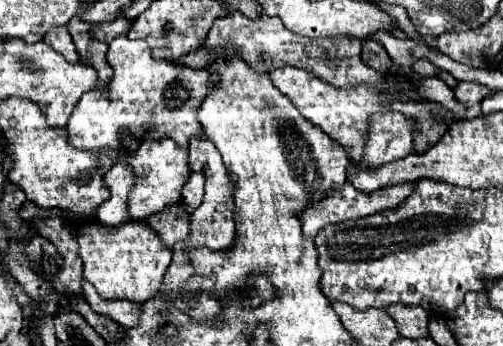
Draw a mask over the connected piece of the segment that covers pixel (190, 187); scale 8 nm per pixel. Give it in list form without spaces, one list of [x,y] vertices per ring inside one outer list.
[[[192,174],[190,182],[182,190],[182,202],[186,204],[186,210],[192,214],[204,200],[204,176],[202,174]]]

